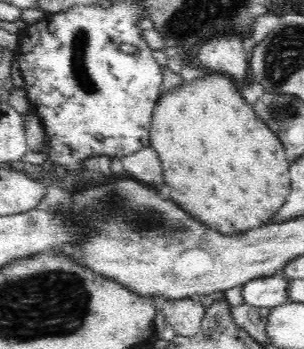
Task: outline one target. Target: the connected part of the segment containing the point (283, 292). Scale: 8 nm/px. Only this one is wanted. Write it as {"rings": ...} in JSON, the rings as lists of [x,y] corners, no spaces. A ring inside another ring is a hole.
{"rings":[[[281,273],[257,277],[242,285],[244,303],[272,309],[288,301],[287,286],[288,278]]]}

